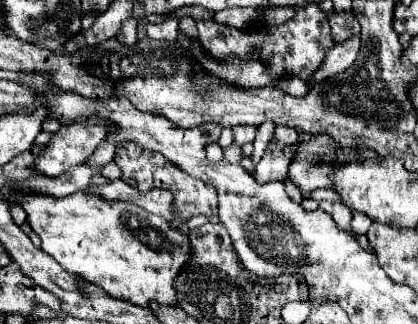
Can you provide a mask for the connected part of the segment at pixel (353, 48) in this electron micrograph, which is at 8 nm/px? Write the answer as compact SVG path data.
M348 38L346 42L336 44L336 48L332 48L332 52L328 52L324 56L324 62L318 66L320 70L312 76L312 80L308 82L308 86L314 86L318 82L324 82L326 78L332 78L340 72L344 72L346 68L352 66L352 62L358 56L358 48L360 48L360 38Z

